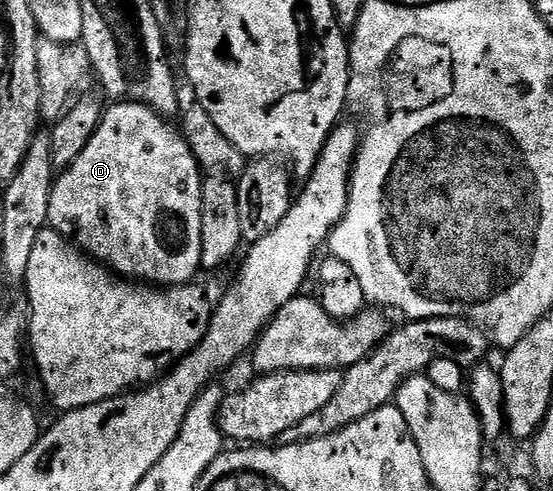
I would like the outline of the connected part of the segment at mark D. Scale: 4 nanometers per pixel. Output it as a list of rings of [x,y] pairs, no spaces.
[[[116,102],[100,117],[100,125],[94,130],[90,142],[86,142],[86,150],[74,158],[74,162],[63,169],[55,177],[52,193],[50,194],[50,214],[48,223],[54,231],[59,232],[71,240],[81,252],[91,259],[107,266],[113,273],[127,278],[132,282],[143,282],[148,286],[179,286],[187,284],[193,279],[195,272],[201,271],[200,259],[202,258],[202,169],[190,146],[187,144],[183,132],[174,123],[169,122],[160,113],[145,104],[131,102]]]

